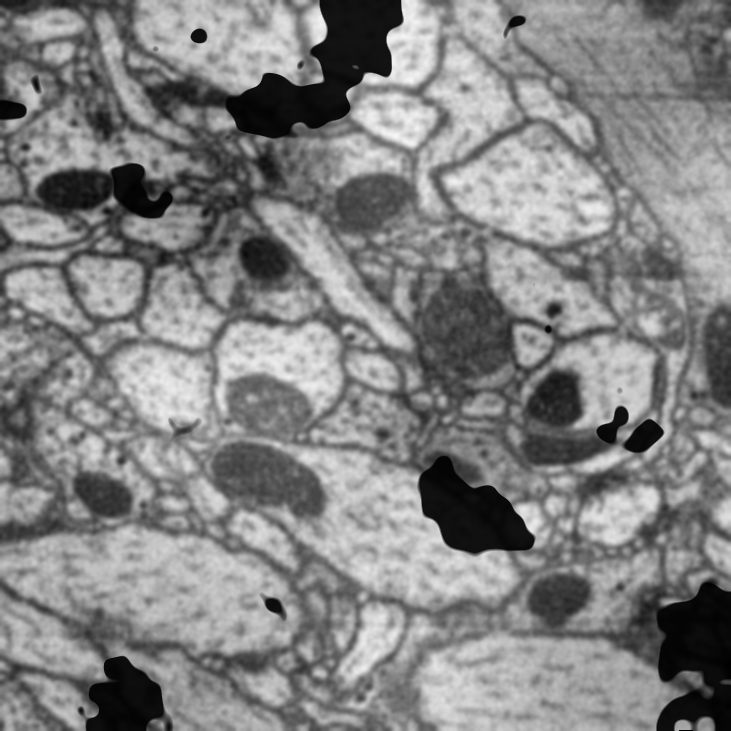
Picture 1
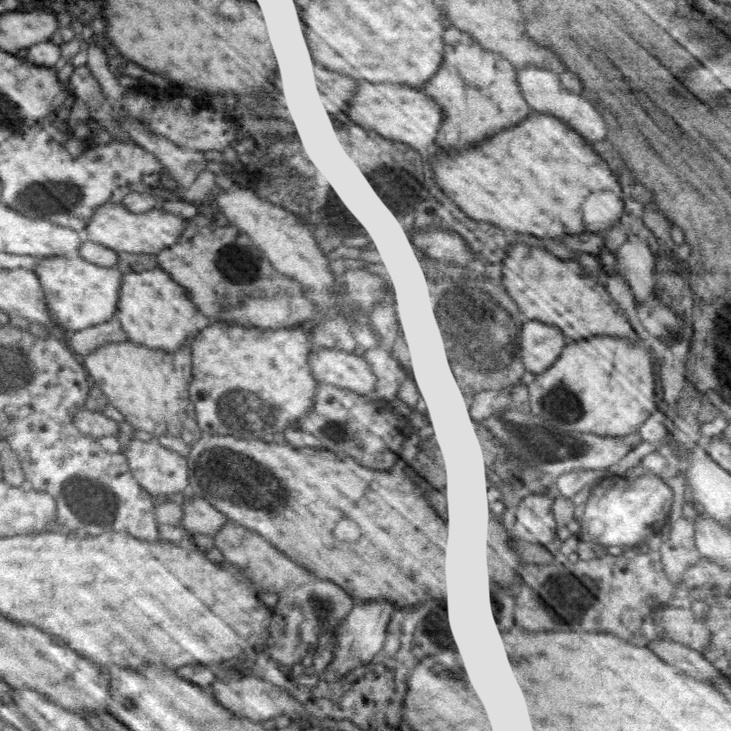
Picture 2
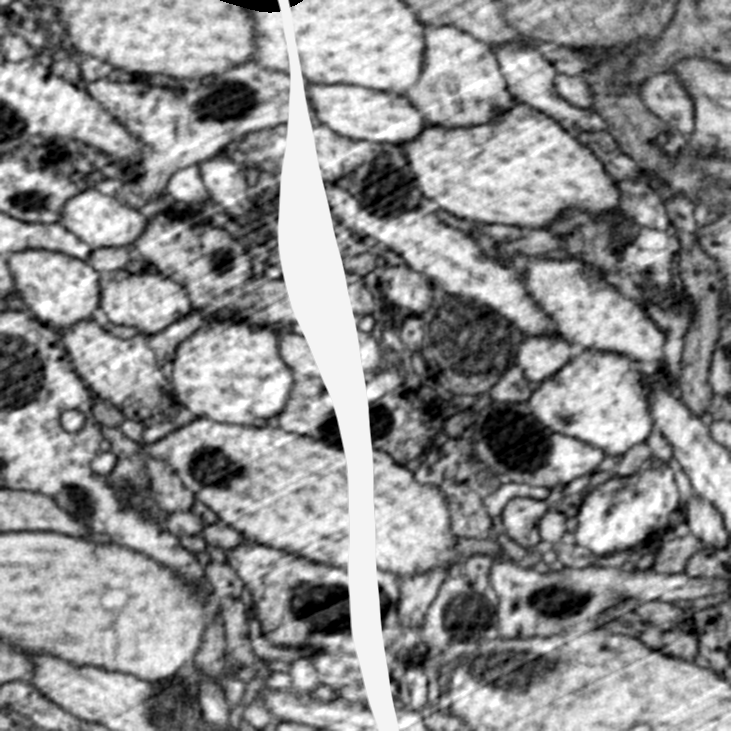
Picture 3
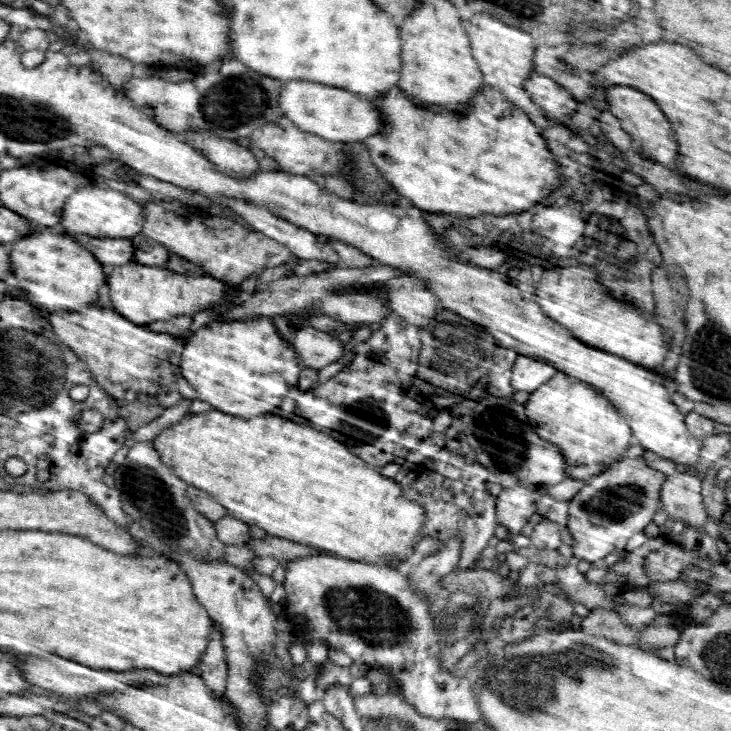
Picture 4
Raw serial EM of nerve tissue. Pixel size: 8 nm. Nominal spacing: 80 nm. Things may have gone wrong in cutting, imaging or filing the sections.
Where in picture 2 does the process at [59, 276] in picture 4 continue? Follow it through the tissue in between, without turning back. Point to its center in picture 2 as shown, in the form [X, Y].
[85, 296]

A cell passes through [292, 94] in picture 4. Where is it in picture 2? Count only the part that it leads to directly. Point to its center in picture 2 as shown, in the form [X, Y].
[403, 114]

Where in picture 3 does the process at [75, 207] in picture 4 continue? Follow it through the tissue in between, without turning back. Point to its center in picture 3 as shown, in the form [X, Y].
[99, 220]

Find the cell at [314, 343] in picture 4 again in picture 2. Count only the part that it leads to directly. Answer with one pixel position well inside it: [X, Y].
[333, 367]

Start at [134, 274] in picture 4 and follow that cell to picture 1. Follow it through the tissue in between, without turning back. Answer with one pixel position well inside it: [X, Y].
[176, 312]

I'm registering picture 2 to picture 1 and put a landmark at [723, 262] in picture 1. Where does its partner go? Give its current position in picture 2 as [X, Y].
[730, 260]

